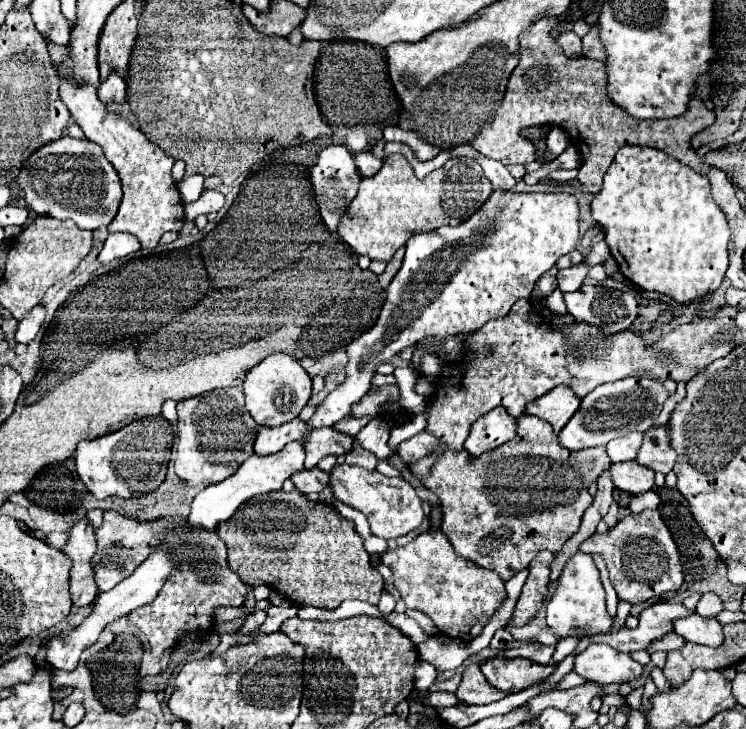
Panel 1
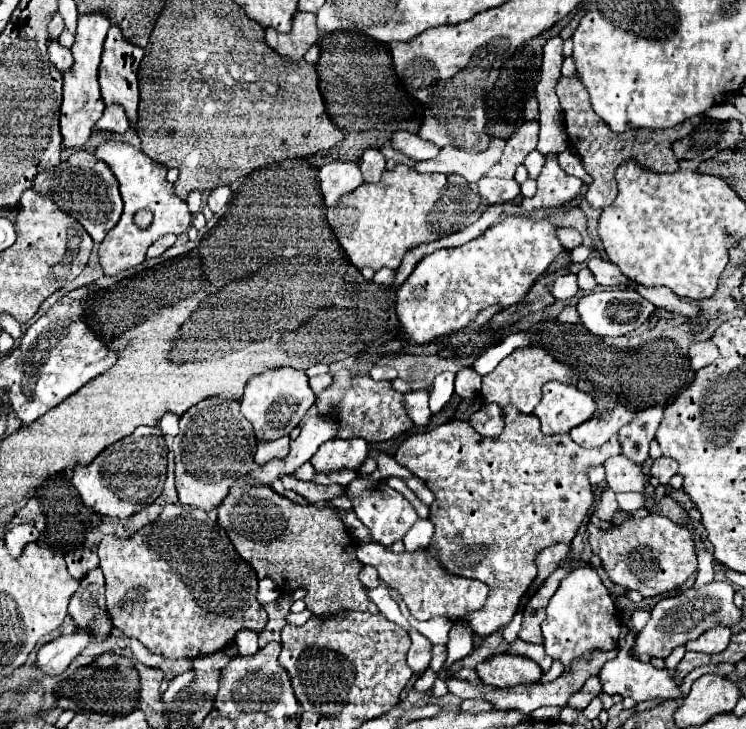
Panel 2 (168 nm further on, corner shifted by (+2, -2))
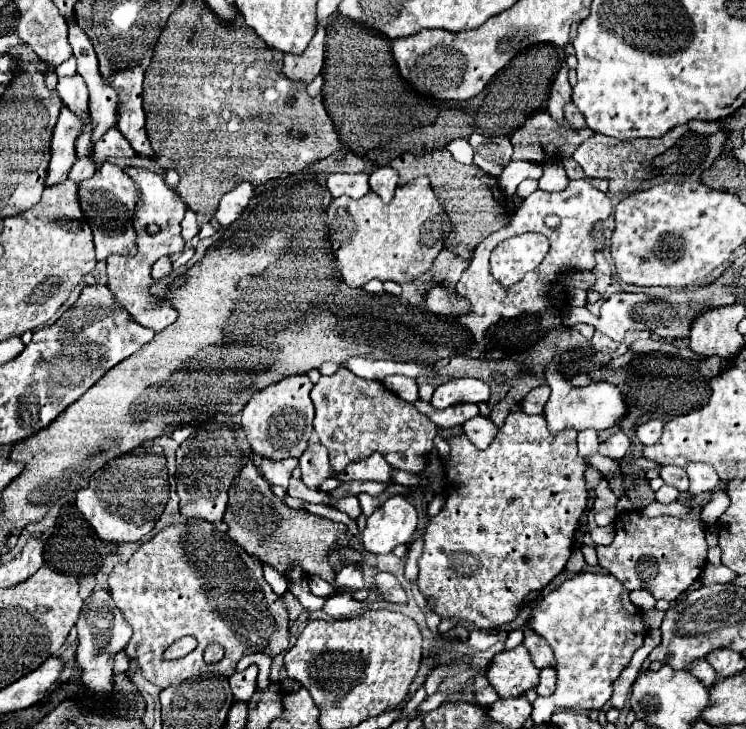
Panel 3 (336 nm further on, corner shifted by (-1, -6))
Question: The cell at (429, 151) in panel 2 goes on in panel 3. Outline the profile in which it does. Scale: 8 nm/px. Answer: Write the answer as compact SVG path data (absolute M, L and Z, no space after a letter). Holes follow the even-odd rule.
M465 138L449 142L449 144L445 146L445 150L449 150L451 156L453 156L457 162L461 162L461 164L473 164L473 150L471 150L471 146L469 146L469 142L467 142Z

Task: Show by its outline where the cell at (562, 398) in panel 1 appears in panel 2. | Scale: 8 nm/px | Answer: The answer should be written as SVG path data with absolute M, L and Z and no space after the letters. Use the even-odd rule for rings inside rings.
M550 380L542 390L544 396L534 408L534 414L540 418L542 432L548 436L570 432L596 412L594 398L574 384Z

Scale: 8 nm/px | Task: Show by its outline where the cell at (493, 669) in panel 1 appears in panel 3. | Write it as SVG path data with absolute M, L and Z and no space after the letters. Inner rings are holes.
M525 646L495 654L485 676L499 698L519 696L525 690L537 688L539 682L539 670L533 666L533 660L529 658L529 650L525 650Z

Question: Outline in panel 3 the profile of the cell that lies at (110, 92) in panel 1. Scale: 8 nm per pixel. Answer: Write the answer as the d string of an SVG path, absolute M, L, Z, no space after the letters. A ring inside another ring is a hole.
M113 126L109 128L103 138L95 144L95 158L97 158L97 164L105 162L109 156L133 156L135 150L131 148L131 144L127 142L127 138Z

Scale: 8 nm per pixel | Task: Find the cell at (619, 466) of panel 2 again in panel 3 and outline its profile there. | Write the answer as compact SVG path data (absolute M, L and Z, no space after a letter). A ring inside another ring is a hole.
M593 454L589 460L587 460L593 468L597 468L605 478L615 478L619 474L619 462L611 460L611 458L605 458L601 454Z

